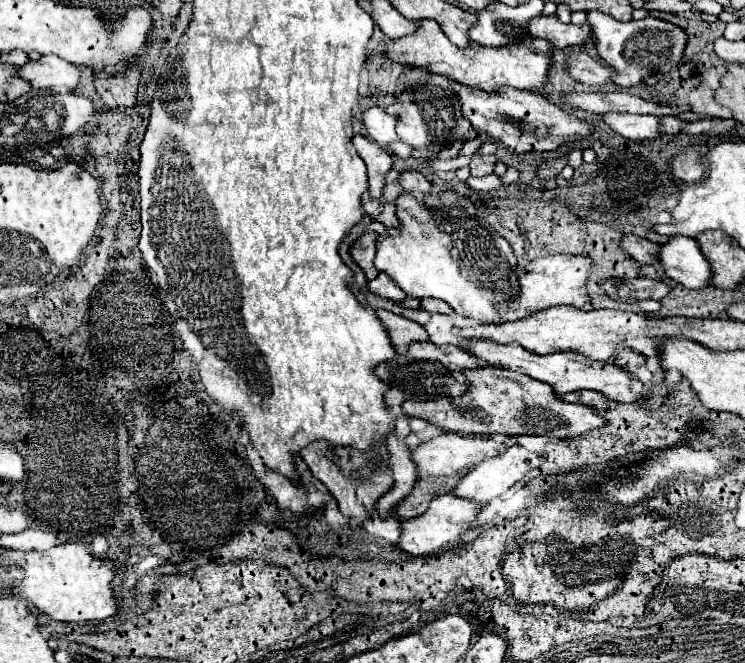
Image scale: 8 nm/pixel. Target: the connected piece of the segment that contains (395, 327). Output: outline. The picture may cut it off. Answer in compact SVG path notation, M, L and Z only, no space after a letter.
M377 310L375 314L381 320L387 336L389 336L389 340L393 344L393 348L397 350L397 354L405 354L407 344L411 344L411 342L429 340L425 328L419 326L417 322L413 322L413 320L407 320L403 316L397 316L397 314L387 312L387 310Z

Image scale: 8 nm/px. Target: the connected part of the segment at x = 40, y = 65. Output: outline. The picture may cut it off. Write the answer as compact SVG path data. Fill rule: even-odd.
M49 54L19 66L17 76L25 78L33 88L57 88L61 92L69 92L77 86L81 70L59 56Z

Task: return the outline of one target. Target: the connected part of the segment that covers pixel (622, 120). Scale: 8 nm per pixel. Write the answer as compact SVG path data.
M607 112L603 114L603 122L629 140L645 140L655 138L659 130L659 118L657 116L641 116L641 114L617 114Z

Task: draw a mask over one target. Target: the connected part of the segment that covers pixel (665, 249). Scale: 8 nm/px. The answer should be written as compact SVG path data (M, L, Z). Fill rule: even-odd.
M671 236L657 250L663 274L685 288L705 288L711 280L711 268L697 242L687 236Z

